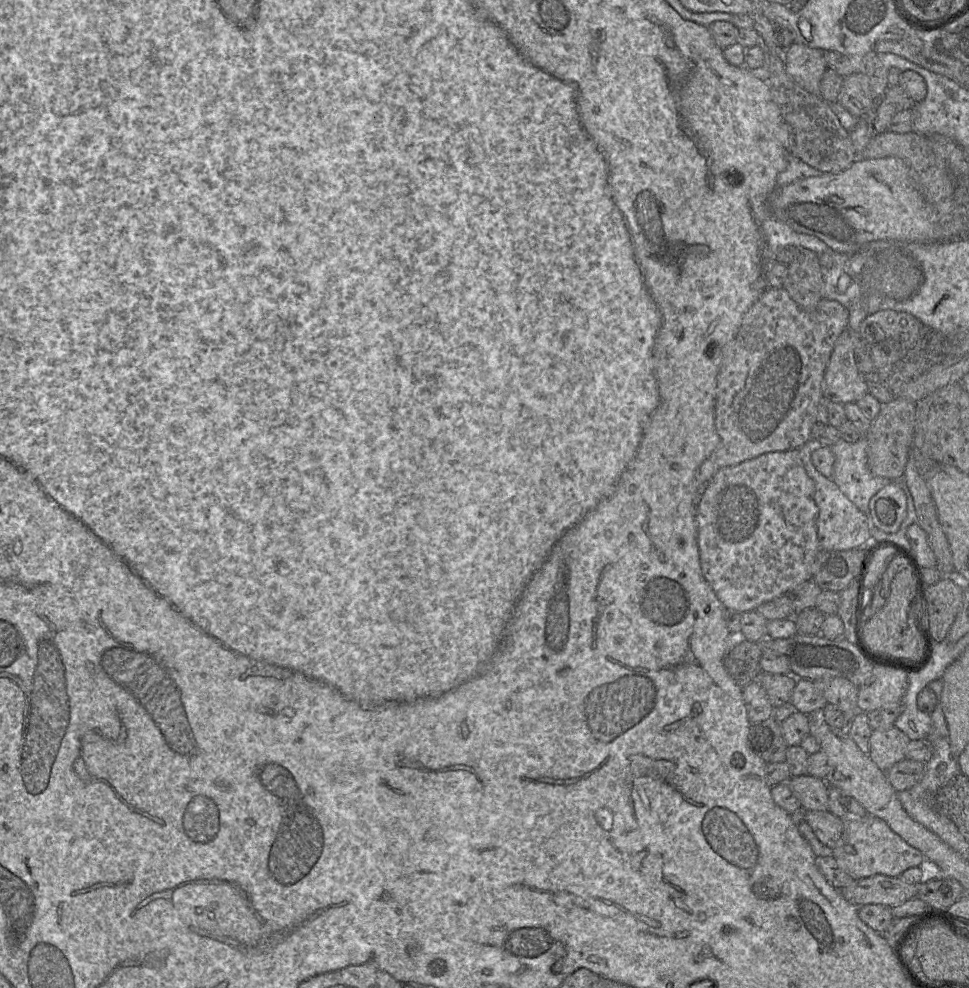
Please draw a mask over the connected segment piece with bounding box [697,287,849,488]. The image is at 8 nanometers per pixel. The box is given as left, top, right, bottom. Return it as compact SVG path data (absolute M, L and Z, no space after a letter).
M768 287L744 315L740 329L723 351L722 363L718 374L717 397L715 403L715 427L720 437L720 443L711 455L697 470L697 481L703 488L710 482L716 472L723 467L739 464L767 452L799 449L811 439L811 428L816 418L819 404L824 401L822 389L825 371L840 334L848 327L849 310L836 300L823 298L814 311L803 310L792 300L784 288Z

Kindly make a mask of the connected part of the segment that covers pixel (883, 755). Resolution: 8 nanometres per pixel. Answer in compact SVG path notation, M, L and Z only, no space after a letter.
M896 727L873 730L869 740L869 757L884 772L906 758L906 748L911 740Z

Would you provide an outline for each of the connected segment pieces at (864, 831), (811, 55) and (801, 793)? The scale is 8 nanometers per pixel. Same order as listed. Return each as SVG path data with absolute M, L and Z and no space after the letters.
M867 813L860 818L844 820L842 836L832 849L831 856L835 858L838 866L853 879L878 874L899 877L905 870L919 867L925 860L921 851L910 846L884 820Z
M794 42L784 52L789 76L807 92L820 95L820 82L827 69L824 51Z
M807 774L791 776L786 783L789 784L804 810L828 810L828 789L824 780Z

